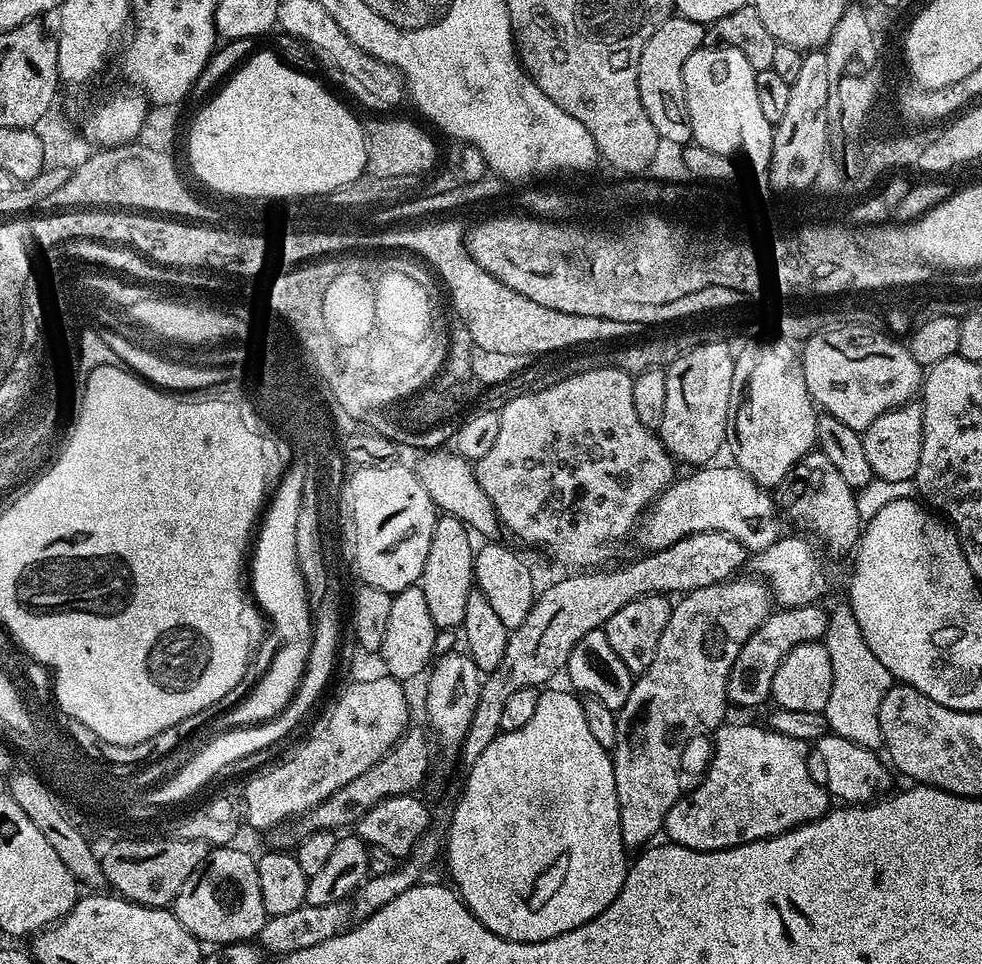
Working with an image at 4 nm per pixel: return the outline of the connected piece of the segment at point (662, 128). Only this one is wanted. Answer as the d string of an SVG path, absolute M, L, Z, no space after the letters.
M673 14L668 17L666 22L662 22L662 26L658 26L658 30L654 30L654 34L650 34L650 42L646 42L646 46L642 46L642 58L638 58L638 94L642 98L646 118L650 118L650 123L654 125L654 130L663 142L674 142L684 146L692 140L692 123L688 121L686 90L684 89L684 67L686 58L690 58L690 54L694 54L694 50L705 47L705 44L705 25L694 22L685 16Z

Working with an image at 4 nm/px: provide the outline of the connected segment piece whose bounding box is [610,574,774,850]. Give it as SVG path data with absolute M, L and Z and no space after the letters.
M740 574L733 579L723 580L714 586L702 586L702 590L685 592L673 603L670 622L666 622L666 630L662 630L662 638L658 638L658 650L654 654L654 662L650 662L648 669L635 677L632 689L630 690L630 698L626 698L626 702L618 709L616 718L616 746L611 749L610 755L612 765L614 766L617 823L622 830L623 842L627 849L632 850L632 848L636 847L636 849L639 849L647 845L650 842L648 840L656 832L658 834L663 829L666 814L675 806L684 790L682 789L682 780L680 778L682 777L682 771L676 766L676 763L682 759L682 753L676 749L680 744L680 735L683 732L708 732L708 734L712 734L715 733L721 724L725 723L724 707L729 707L730 704L728 698L728 679L730 678L730 670L734 666L734 658L738 658L738 650L742 650L742 646L746 646L750 634L754 634L754 630L758 630L758 626L762 626L762 622L767 618L768 613L773 611L774 601L769 585L763 579L744 575Z

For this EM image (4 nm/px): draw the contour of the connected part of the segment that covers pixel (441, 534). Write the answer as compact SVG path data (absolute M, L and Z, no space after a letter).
M444 514L437 519L430 538L430 554L426 554L426 566L418 587L426 594L430 618L434 618L438 630L459 629L466 618L466 598L474 591L474 543L471 538L468 525L457 516Z

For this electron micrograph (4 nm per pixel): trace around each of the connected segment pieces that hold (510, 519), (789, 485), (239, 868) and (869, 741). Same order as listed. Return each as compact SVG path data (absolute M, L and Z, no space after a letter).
M613 366L607 368L592 368L589 372L576 372L549 388L537 387L535 390L526 391L513 400L506 401L504 407L499 410L502 423L498 429L498 438L494 446L481 458L475 461L474 471L478 478L478 486L490 498L494 506L499 523L504 524L520 540L528 544L541 544L549 548L560 560L568 564L580 564L576 566L596 566L599 560L608 556L607 544L616 544L633 535L634 529L648 505L672 483L674 473L674 461L672 455L666 451L659 435L649 428L647 423L634 411L634 394L632 393L632 376Z
M813 450L799 460L784 479L779 492L779 511L783 513L786 520L788 515L789 522L800 527L797 529L811 534L832 552L851 553L855 549L862 531L856 492L848 485L846 478L838 474L834 462L830 462L824 452Z
M213 847L205 860L186 878L174 899L178 922L182 922L182 926L186 926L197 940L205 945L212 944L208 946L255 941L266 919L256 860L240 848L228 847Z
M841 602L828 612L828 629L822 643L830 654L832 667L832 689L823 710L829 729L858 746L879 749L882 737L878 723L876 672L879 673L881 667L878 658L874 658L874 650L870 650L870 646L866 646L866 638L862 638L862 626L858 626L851 604Z

